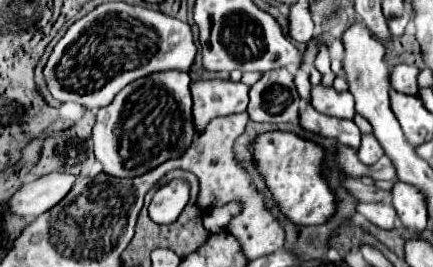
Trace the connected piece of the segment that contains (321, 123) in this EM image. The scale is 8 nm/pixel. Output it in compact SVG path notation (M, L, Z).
M311 107L301 109L299 113L299 125L305 131L311 131L319 137L325 139L337 139L343 145L349 145L353 149L359 149L361 141L361 131L351 119L339 119L339 117L329 117L323 113L313 111Z

